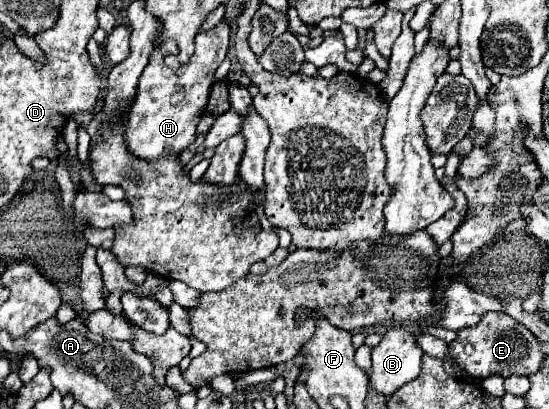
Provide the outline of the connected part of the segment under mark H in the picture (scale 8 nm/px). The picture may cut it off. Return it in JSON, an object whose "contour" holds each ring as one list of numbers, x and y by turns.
{"contour":[[220,21,214,29,210,31,200,31,196,35,196,51,184,63,184,67,178,67,172,71,166,63,164,57,176,55,178,47,176,41,168,39,160,43,160,47,154,49,150,55,150,63,146,65,144,73,140,75,138,83,138,97,134,105,130,107,128,113,128,123,126,123,126,143,128,149,146,161,156,161,170,151,172,155,180,155,184,149,188,149,190,143,196,139,196,125,204,113,204,107,208,103,208,113,212,115,222,115,230,109,230,93,228,93,228,77,220,79,214,83,214,71,218,65,224,61,226,51,230,45,230,25,226,21]]}

